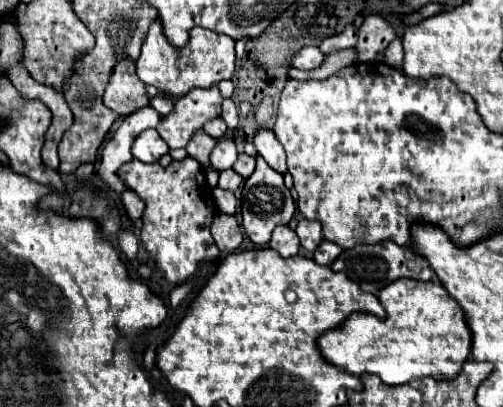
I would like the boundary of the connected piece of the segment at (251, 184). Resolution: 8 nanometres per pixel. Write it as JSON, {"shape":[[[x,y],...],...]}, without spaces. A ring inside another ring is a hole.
{"shape":[[[258,157],[256,161],[258,161],[256,171],[246,179],[244,189],[242,189],[242,219],[244,219],[242,225],[252,243],[266,245],[270,241],[274,227],[290,223],[290,219],[294,217],[296,205],[290,191],[284,185],[284,177],[276,173],[274,169],[270,169],[262,157]]]}

